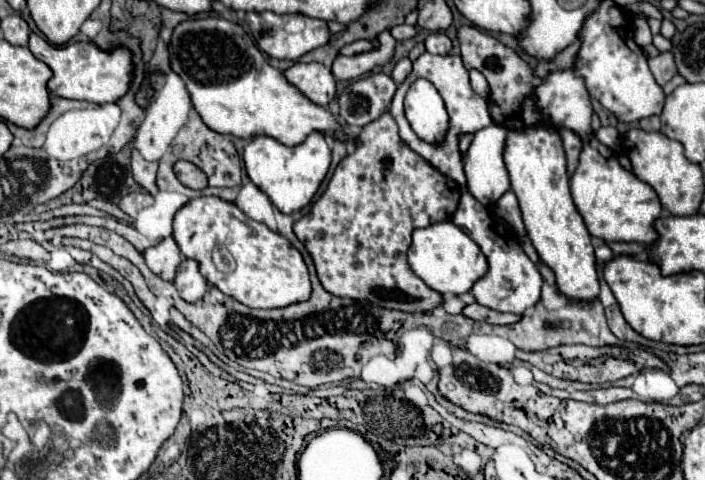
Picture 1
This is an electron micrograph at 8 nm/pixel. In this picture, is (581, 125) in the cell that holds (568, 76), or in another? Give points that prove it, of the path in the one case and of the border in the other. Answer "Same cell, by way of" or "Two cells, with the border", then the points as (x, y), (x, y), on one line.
Same cell, by way of (574, 101)

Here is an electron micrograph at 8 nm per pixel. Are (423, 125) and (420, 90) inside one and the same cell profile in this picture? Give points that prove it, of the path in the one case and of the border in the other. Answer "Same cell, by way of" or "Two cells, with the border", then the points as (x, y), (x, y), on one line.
Same cell, by way of (422, 108)

